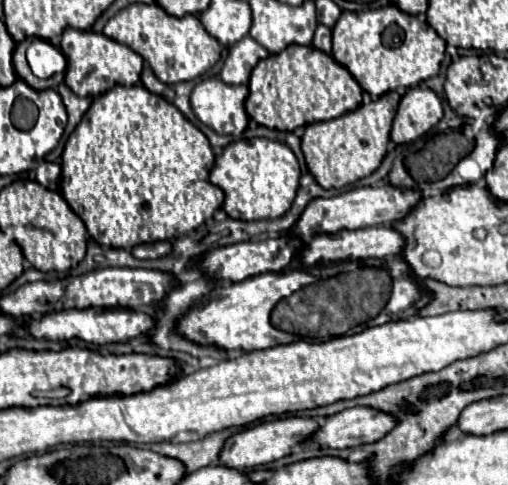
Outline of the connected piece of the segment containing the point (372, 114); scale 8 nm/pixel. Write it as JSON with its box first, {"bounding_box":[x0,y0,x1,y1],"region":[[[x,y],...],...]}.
{"bounding_box":[301,93,399,189],"region":[[[387,93],[377,101],[361,103],[357,109],[337,119],[309,123],[301,137],[307,167],[323,189],[341,189],[361,177],[371,175],[387,153],[391,121],[399,105],[399,93]]]}

